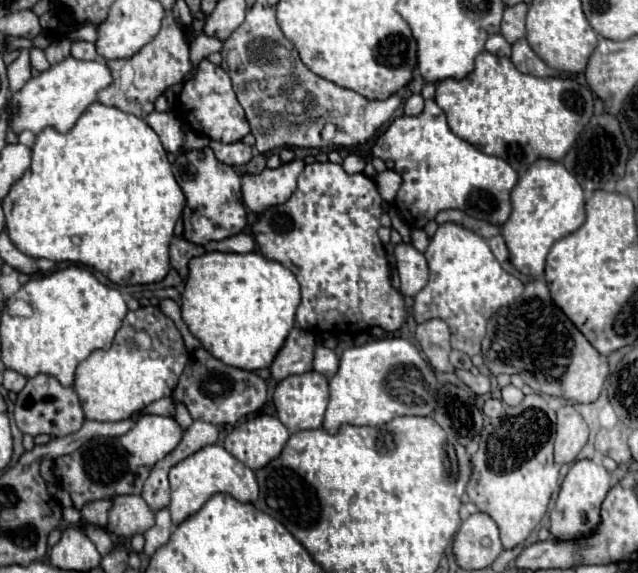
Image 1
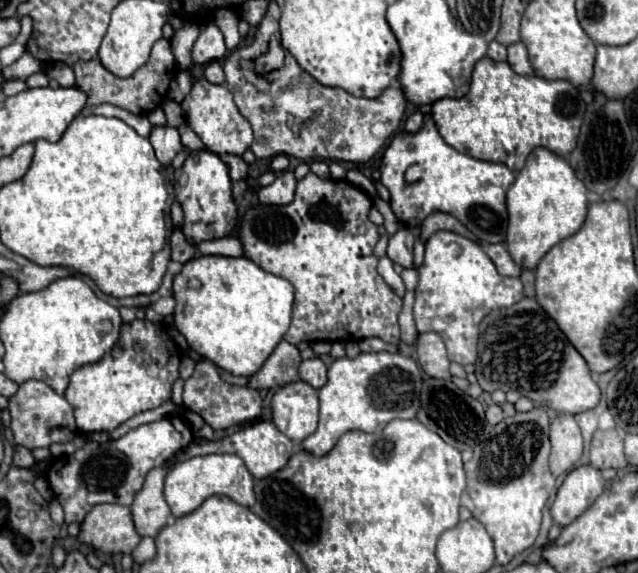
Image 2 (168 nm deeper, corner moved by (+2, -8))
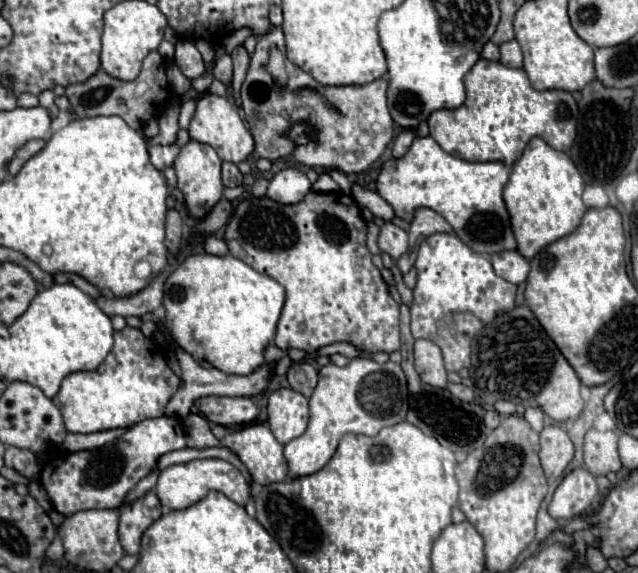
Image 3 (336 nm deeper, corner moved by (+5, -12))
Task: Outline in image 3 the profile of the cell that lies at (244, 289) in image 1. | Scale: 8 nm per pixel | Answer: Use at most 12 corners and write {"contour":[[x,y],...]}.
{"contour":[[225,254],[165,282],[165,326],[225,374],[263,364],[279,282]]}

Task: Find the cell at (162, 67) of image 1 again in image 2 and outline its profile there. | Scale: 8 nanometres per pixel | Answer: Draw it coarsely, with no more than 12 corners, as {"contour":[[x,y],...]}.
{"contour":[[166,38],[132,76],[98,58],[74,66],[88,104],[148,114],[178,66]]}

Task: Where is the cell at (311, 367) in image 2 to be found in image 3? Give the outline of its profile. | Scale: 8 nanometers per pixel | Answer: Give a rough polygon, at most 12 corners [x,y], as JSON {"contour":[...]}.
{"contour":[[293,364],[287,380],[293,390],[309,398],[317,386],[317,368]]}

